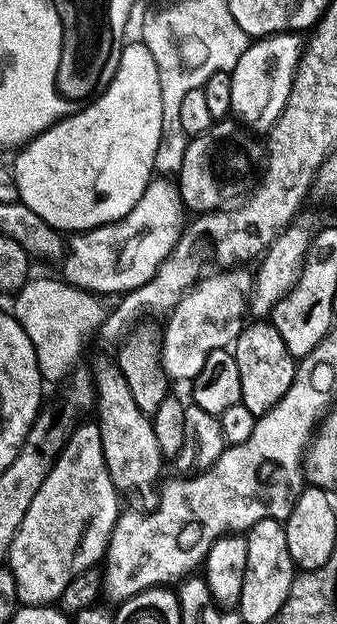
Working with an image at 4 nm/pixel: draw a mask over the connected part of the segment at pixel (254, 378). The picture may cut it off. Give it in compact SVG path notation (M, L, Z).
M252 322L243 327L242 333L232 345L232 351L236 358L236 366L240 369L240 394L244 406L248 406L248 410L252 410L255 418L262 416L266 412L272 410L274 406L288 392L288 388L292 386L294 369L296 365L296 357L288 350L288 346L284 346L284 338L280 338L280 330L274 328L270 322Z

